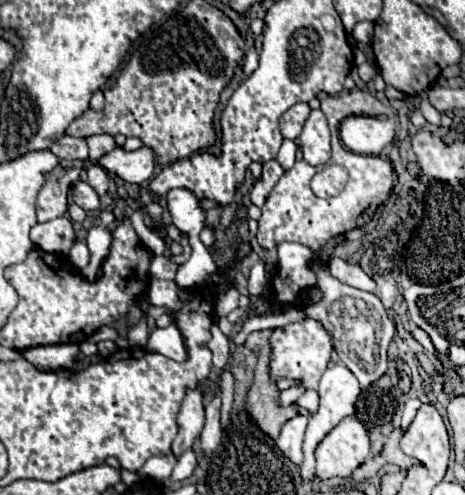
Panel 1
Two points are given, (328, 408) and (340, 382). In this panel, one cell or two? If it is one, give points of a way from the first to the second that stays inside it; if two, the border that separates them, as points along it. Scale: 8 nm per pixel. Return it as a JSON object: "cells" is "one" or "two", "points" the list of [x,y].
{"cells":"one","points":[[333,395]]}

